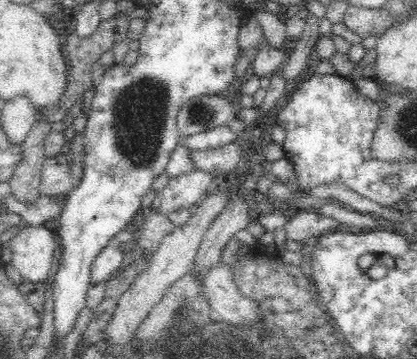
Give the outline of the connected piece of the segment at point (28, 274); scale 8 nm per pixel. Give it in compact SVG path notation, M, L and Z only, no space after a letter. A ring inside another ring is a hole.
M52 226L20 228L18 236L10 242L12 268L28 284L44 284L58 266L60 242Z

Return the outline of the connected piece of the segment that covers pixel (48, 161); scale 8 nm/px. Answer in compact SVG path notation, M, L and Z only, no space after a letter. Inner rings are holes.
M64 154L58 156L46 156L40 170L42 196L56 196L56 194L70 194L72 188L76 188L70 180L70 166Z

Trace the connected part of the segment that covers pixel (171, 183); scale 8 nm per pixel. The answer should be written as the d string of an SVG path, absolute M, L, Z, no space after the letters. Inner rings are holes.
M194 168L186 174L172 176L168 178L168 184L158 196L158 208L164 214L172 214L182 208L192 210L214 182L216 182L214 174L210 174L208 170L200 170L200 168Z

